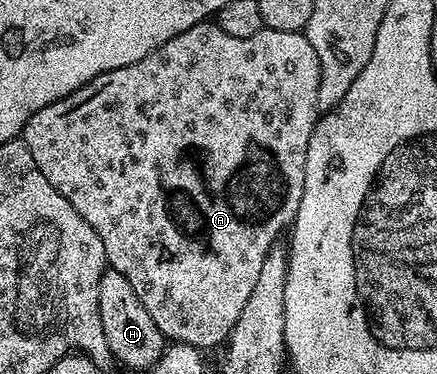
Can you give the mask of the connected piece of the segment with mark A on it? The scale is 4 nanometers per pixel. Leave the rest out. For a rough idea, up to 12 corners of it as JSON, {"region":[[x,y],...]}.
{"region":[[303,31],[177,33],[23,126],[164,340],[297,217]]}

